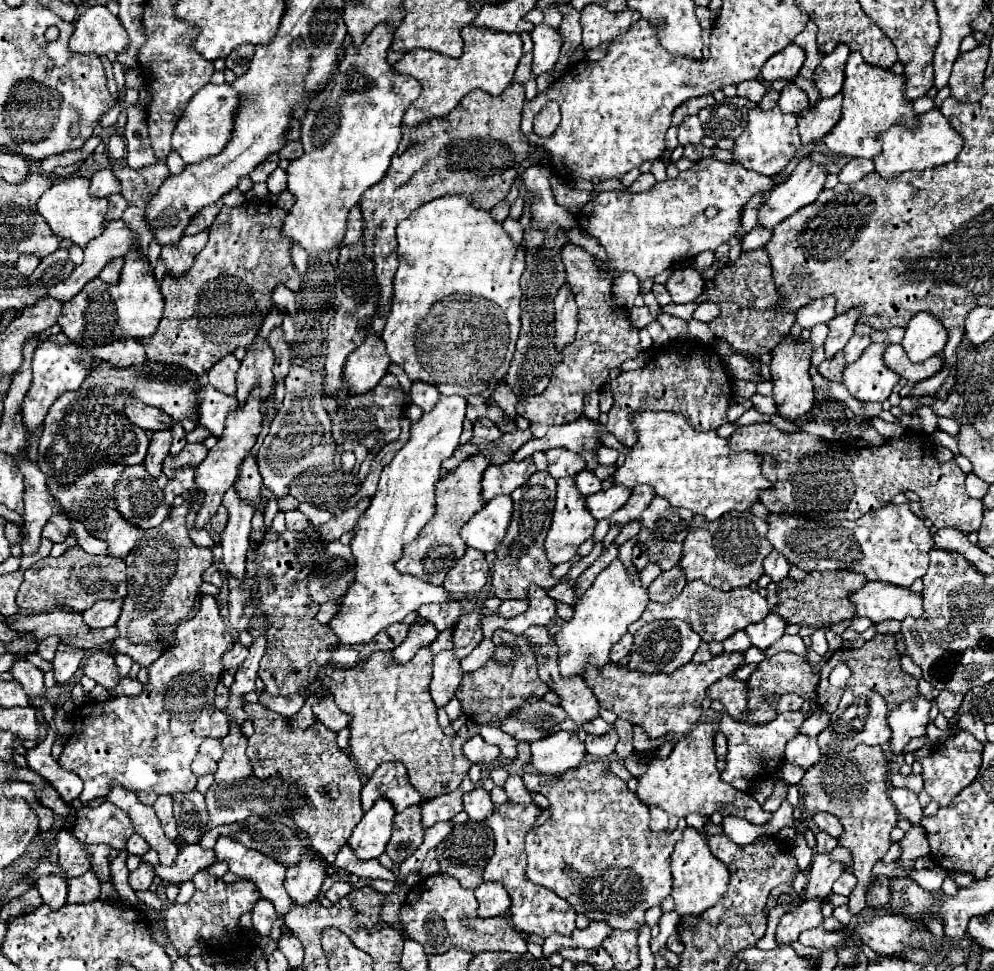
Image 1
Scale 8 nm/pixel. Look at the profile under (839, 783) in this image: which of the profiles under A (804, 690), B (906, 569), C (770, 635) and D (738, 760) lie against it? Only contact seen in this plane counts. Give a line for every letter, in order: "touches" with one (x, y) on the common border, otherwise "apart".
A: apart
B: apart
C: apart
D: apart

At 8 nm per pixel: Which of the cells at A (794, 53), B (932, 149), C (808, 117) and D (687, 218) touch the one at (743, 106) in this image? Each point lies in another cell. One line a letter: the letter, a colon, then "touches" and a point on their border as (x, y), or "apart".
A: apart
B: apart
C: apart
D: apart

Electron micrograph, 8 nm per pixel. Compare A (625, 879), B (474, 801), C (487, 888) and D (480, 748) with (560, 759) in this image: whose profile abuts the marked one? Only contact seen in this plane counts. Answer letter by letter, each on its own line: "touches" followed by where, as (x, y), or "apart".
A: touches (560, 773)
B: apart
C: apart
D: apart

